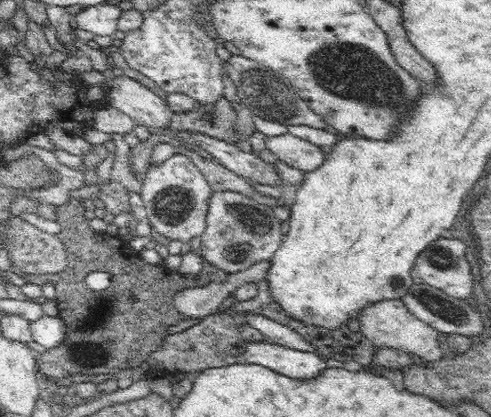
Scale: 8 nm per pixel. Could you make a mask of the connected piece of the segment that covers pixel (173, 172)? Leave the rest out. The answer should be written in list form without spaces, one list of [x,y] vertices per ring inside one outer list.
[[[184,154],[174,155],[170,157],[166,163],[162,163],[158,169],[150,169],[144,177],[144,185],[142,185],[142,199],[146,205],[146,214],[150,219],[151,227],[162,234],[170,241],[181,241],[188,243],[195,237],[201,237],[206,227],[207,210],[209,207],[209,199],[213,194],[211,185],[207,182],[205,175],[196,167],[196,164]]]

